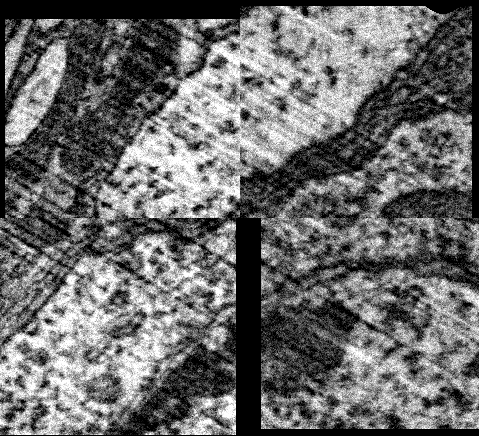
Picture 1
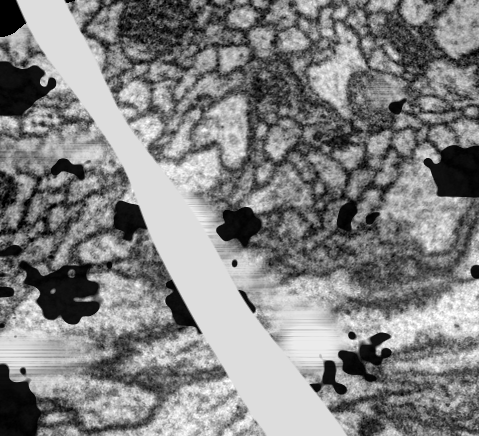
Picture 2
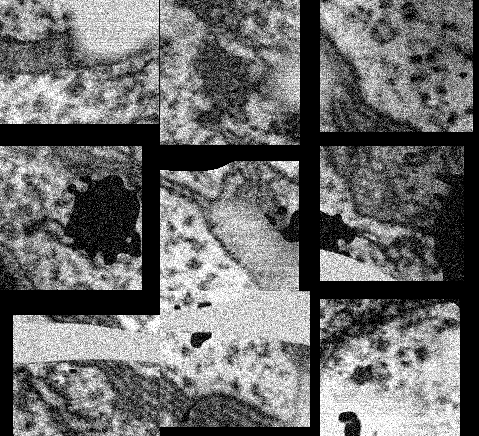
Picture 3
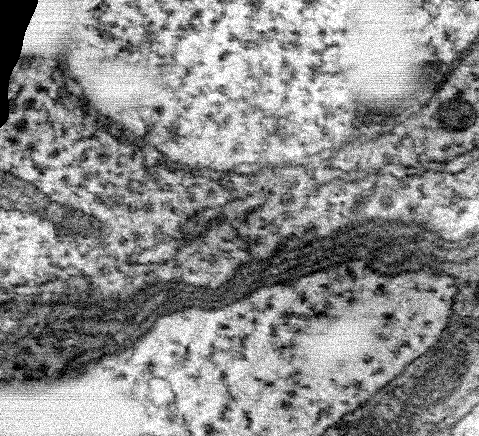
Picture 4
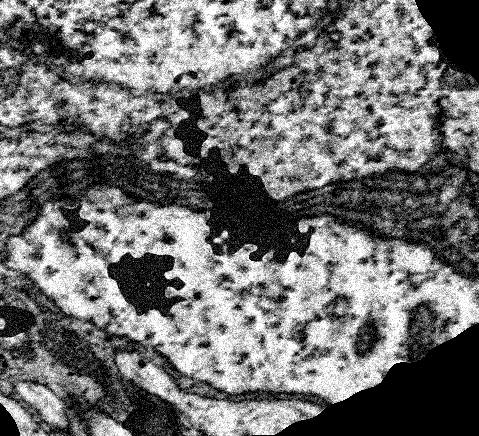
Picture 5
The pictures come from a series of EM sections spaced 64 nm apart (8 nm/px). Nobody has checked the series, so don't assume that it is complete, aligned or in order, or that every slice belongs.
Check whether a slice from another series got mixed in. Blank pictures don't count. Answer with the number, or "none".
2

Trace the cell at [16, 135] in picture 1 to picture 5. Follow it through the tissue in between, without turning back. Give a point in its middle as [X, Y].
[52, 409]

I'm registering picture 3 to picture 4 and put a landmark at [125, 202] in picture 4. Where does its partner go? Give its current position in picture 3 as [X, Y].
[125, 80]

